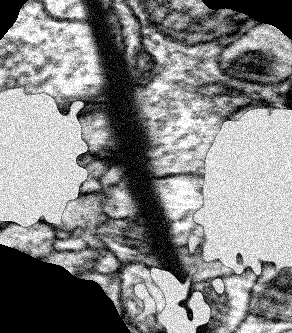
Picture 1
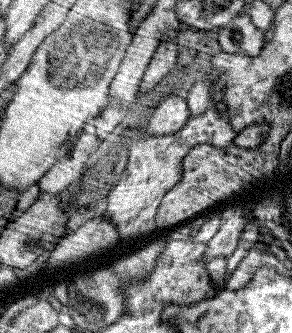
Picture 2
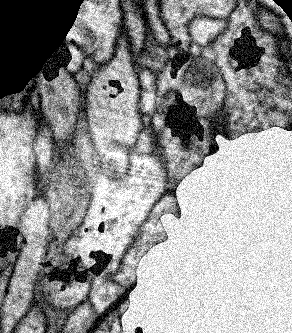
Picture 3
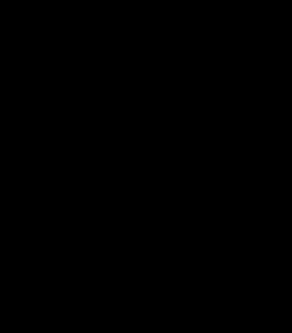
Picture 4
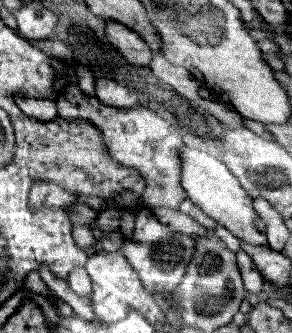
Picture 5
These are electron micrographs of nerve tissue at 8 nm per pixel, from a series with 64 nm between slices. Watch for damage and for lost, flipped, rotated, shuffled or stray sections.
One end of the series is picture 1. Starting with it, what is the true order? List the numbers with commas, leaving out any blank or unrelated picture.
1, 3, 2, 5

